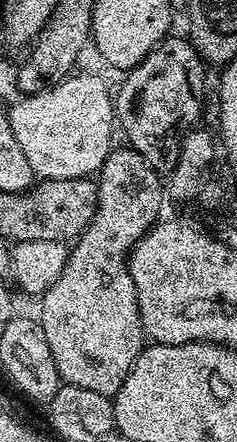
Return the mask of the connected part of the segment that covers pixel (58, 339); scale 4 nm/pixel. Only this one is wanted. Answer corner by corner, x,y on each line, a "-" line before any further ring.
130,147
112,148
111,154
105,159
102,169
97,174
97,184
99,186
99,194
97,195
97,211
93,215
93,219
89,223
89,227
85,227
85,231
77,240
70,246
67,262
61,271
61,275
51,286
41,294
41,301
43,306
39,309
37,320
39,325
45,331
45,343
49,343
49,351
53,351
53,363
59,372
60,382
68,385
76,385
77,387
86,387
89,391
97,391
101,395
109,398
114,398
116,391
121,387
121,383
125,383
125,375
129,375
129,371
133,367
133,363
137,359
137,355
145,347
145,334
143,331
143,320
139,314
139,304
137,303
137,291
133,283
133,275
131,274
131,266
129,258
132,249
136,243
154,227
160,220
161,214
159,212
163,209
163,197
165,201
165,185
161,182
160,174
156,173
154,169
148,165
146,159
139,153
135,152

